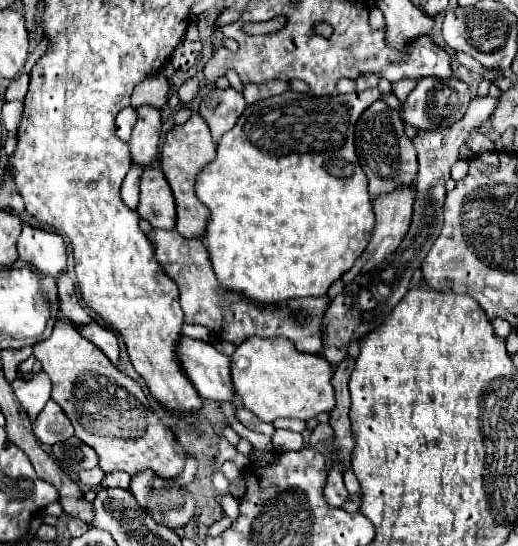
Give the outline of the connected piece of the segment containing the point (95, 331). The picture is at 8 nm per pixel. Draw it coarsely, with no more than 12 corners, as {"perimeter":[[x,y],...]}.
{"perimeter":[[99,323],[77,327],[113,365],[119,365],[119,343]]}

